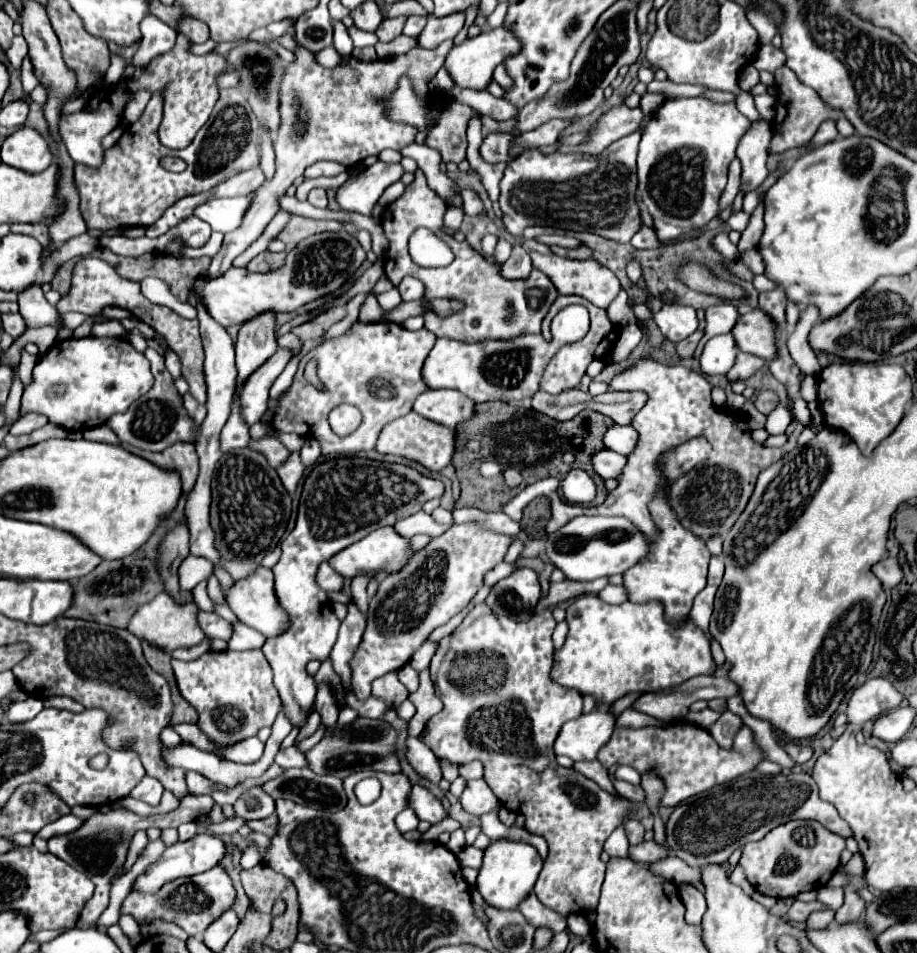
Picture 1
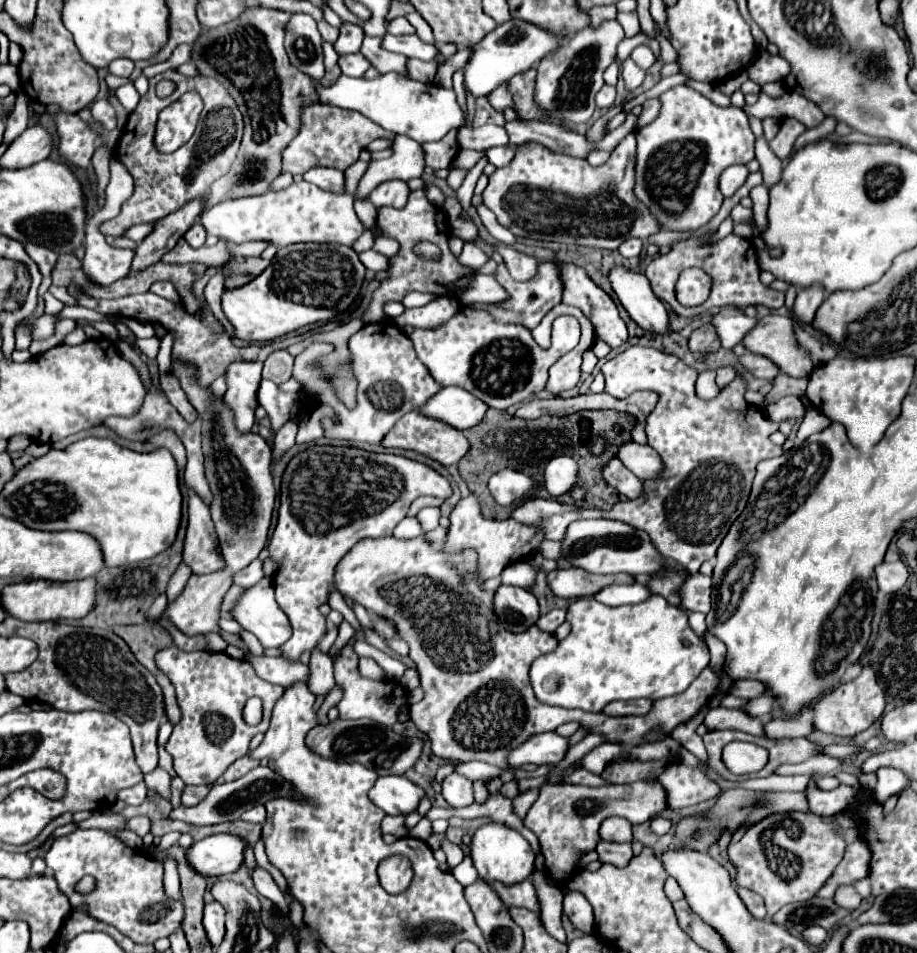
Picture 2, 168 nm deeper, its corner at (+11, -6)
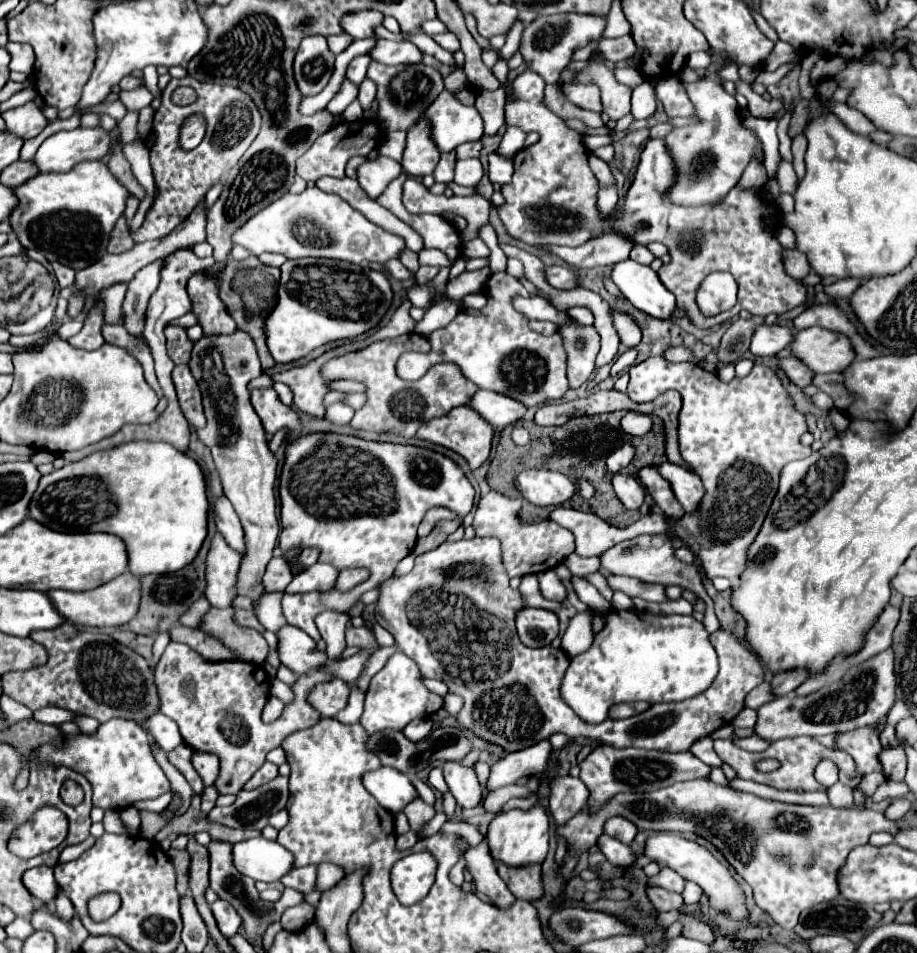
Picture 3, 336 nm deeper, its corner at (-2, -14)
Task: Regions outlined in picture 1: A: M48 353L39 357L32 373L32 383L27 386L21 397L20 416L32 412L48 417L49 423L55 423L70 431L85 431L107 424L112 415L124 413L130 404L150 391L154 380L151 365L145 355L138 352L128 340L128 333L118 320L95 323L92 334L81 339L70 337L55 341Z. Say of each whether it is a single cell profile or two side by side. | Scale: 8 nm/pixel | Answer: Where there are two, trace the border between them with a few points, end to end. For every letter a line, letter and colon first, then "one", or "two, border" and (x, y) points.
A: two, border (91, 334), (98, 336), (127, 336)

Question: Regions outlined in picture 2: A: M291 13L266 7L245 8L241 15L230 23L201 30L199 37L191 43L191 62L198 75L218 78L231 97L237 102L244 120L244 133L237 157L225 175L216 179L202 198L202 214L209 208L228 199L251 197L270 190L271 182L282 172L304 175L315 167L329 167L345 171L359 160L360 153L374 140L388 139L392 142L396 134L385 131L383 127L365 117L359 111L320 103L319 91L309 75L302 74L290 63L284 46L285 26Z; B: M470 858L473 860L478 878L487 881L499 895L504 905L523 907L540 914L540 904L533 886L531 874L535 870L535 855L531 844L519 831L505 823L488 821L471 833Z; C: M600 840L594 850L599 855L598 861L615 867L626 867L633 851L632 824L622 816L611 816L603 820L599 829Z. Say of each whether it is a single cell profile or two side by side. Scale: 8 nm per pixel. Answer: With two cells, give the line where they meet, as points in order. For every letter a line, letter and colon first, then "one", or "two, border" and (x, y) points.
A: two, border (318, 102), (307, 106), (301, 112), (299, 130), (281, 152), (282, 171)
B: two, border (529, 878), (511, 883), (494, 880), (490, 884)
C: two, border (600, 840), (615, 842), (630, 843)

